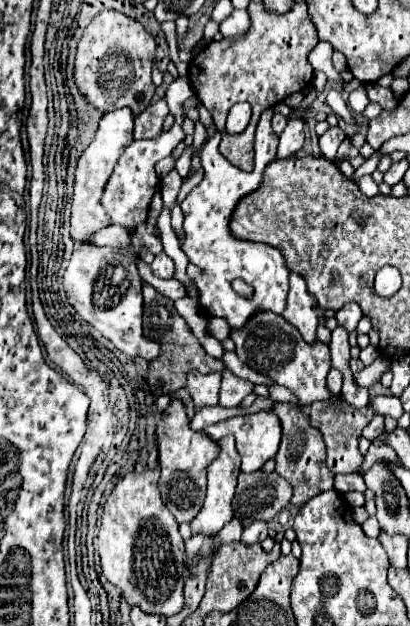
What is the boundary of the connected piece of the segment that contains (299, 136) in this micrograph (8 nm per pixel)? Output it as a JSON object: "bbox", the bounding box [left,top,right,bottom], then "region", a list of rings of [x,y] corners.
{"bbox":[277,120,305,158],"region":[[[289,120],[283,134],[279,136],[279,148],[277,148],[277,158],[291,158],[295,156],[305,142],[303,134],[303,120]]]}

